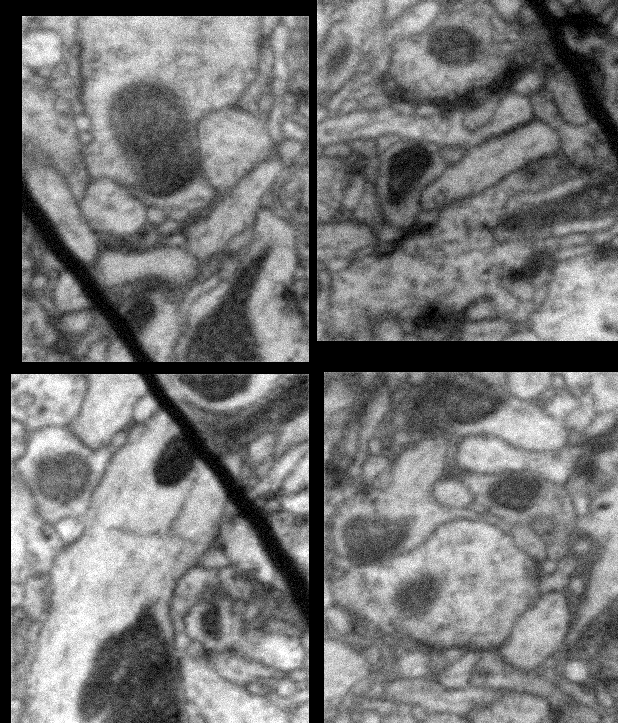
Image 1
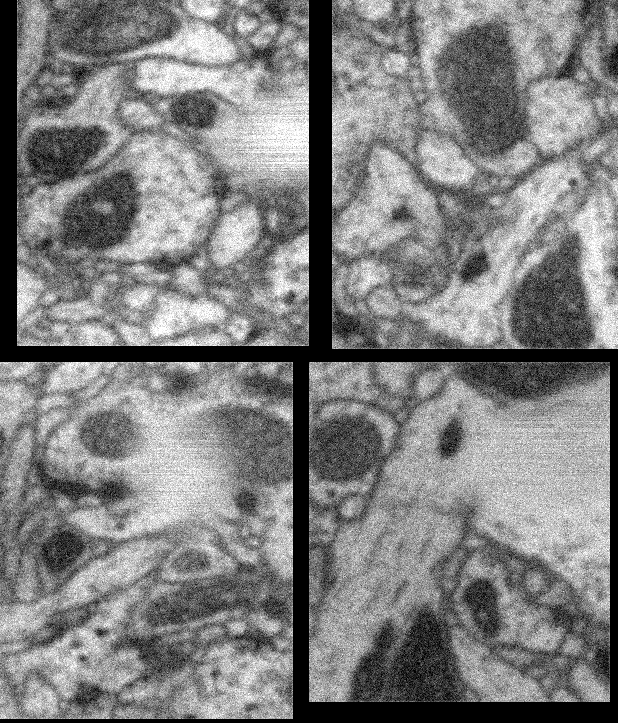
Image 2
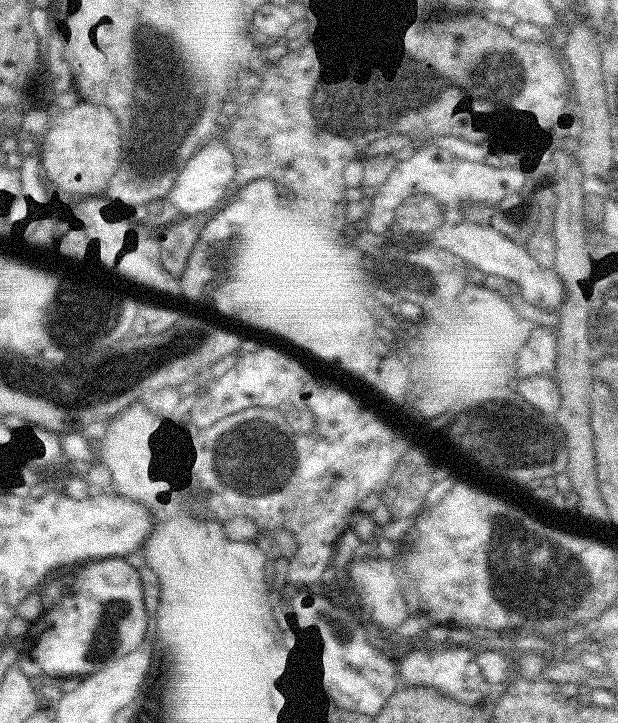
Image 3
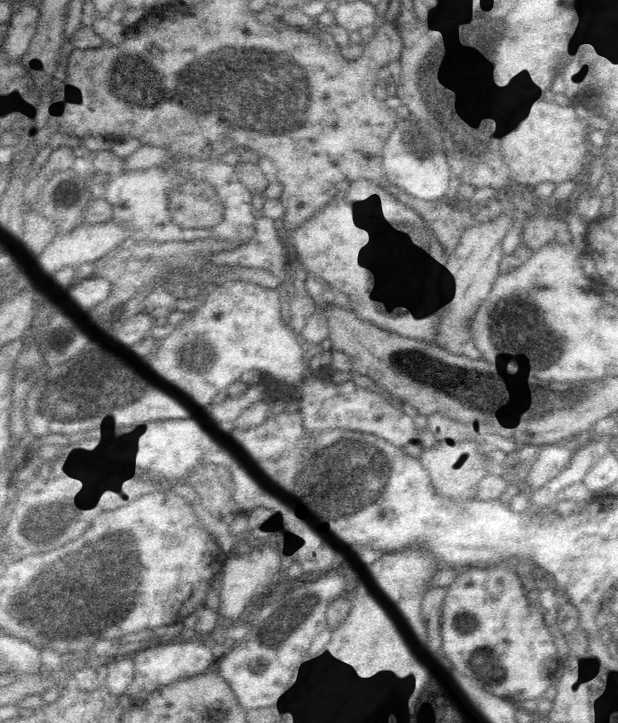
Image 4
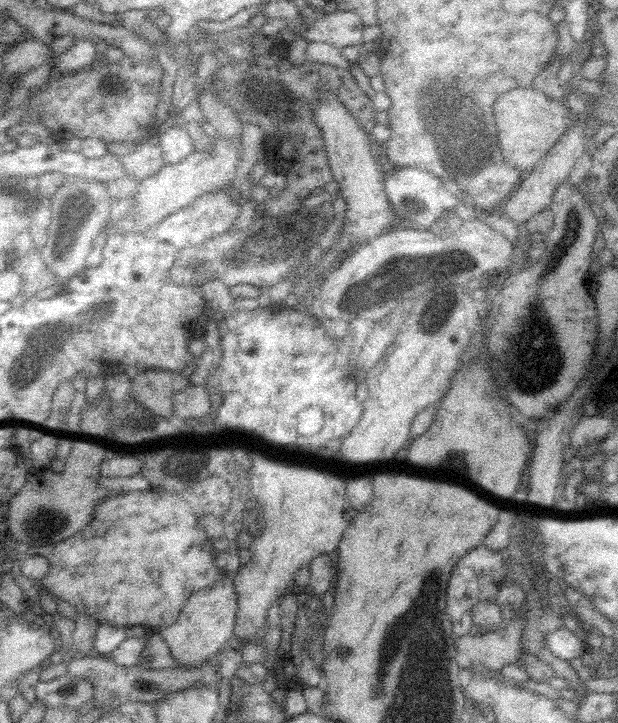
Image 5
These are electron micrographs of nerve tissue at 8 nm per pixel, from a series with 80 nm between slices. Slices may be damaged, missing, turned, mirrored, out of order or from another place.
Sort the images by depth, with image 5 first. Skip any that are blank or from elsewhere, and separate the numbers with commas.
5, 1, 2, 3, 4

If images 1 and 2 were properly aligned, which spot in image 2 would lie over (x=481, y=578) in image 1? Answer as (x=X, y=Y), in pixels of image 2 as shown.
(x=167, y=194)

